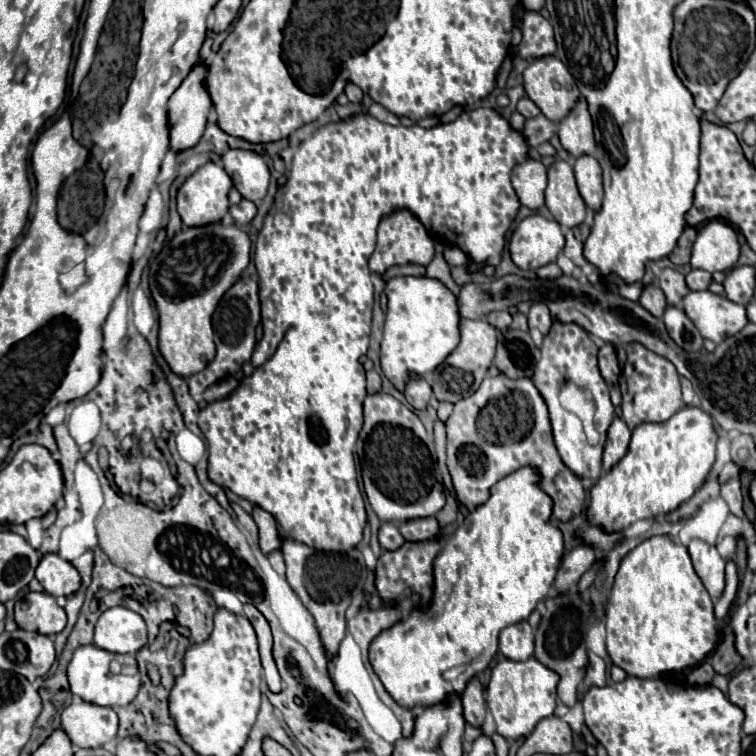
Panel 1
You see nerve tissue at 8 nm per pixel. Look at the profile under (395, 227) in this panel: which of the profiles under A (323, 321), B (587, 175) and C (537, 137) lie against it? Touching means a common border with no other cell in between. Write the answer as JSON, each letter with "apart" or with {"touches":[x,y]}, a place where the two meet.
{"A":{"touches":[388,215]},"B":"apart","C":"apart"}

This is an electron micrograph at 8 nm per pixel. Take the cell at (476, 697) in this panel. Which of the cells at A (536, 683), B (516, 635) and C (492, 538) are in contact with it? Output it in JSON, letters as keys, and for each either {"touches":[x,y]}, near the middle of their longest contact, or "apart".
{"A":{"touches":[485,699]},"B":"apart","C":{"touches":[467,683]}}

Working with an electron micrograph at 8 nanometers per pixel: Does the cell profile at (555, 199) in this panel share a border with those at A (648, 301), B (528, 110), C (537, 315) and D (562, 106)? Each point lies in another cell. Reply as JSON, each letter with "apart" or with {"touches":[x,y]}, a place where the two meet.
{"A":"apart","B":"apart","C":"apart","D":"apart"}

